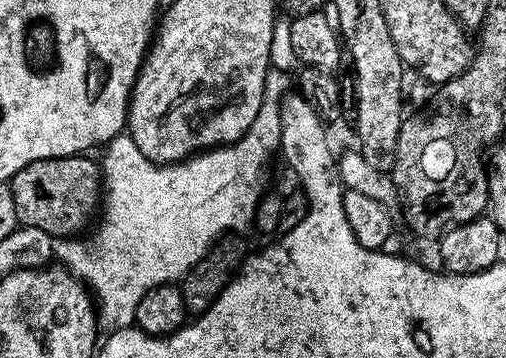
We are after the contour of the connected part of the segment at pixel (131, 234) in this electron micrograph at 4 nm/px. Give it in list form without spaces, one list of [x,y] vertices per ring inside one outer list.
[[[270,67],[267,78],[265,79],[265,101],[263,102],[263,106],[259,110],[259,114],[255,114],[255,122],[251,122],[251,126],[234,144],[223,144],[220,148],[210,148],[190,156],[187,160],[178,160],[176,164],[156,164],[155,162],[151,162],[141,153],[139,146],[135,146],[135,142],[127,134],[117,136],[109,141],[108,144],[104,145],[103,152],[105,152],[105,157],[100,157],[99,167],[103,177],[103,212],[105,208],[105,224],[98,228],[97,241],[95,241],[94,244],[89,244],[86,248],[81,244],[73,244],[70,246],[70,265],[68,264],[68,267],[92,289],[95,296],[95,291],[97,291],[98,297],[96,296],[96,299],[99,301],[99,328],[102,333],[108,334],[118,332],[124,328],[134,327],[137,307],[149,289],[157,288],[160,284],[184,280],[186,274],[196,269],[197,263],[205,259],[205,255],[209,253],[210,248],[212,248],[222,236],[240,233],[242,231],[240,228],[245,228],[248,224],[250,227],[250,225],[254,223],[257,215],[257,203],[260,202],[263,195],[263,189],[261,189],[261,187],[265,184],[265,167],[268,166],[269,159],[272,158],[273,152],[275,156],[275,153],[281,146],[280,103],[290,91],[289,79],[291,79],[290,73],[281,72],[275,67]]]

